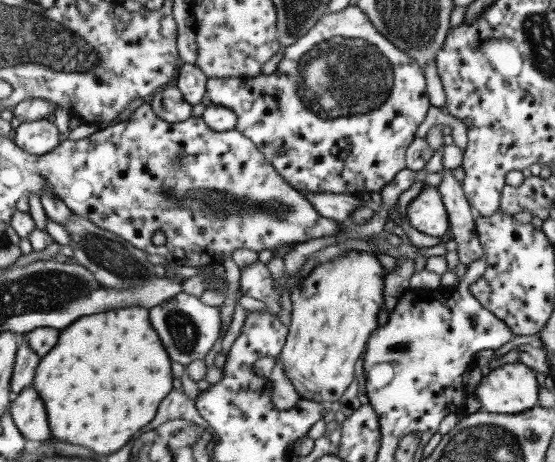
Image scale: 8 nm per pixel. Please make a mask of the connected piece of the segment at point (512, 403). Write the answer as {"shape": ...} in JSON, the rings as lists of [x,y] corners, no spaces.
{"shape":[[[519,360],[507,364],[500,361],[493,364],[487,374],[482,375],[473,396],[479,401],[481,409],[486,412],[495,415],[513,415],[535,407],[538,401],[537,388],[538,384],[533,369],[525,367]]]}

